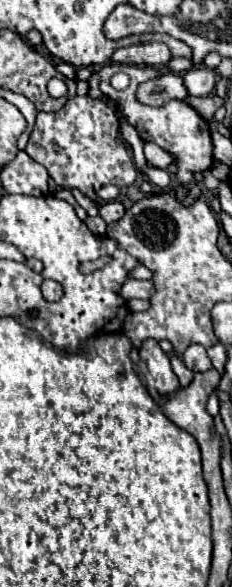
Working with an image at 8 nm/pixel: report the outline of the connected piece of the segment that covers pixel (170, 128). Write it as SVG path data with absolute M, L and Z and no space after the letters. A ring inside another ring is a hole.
M106 64L100 70L100 90L122 102L122 112L124 118L136 128L138 136L144 142L156 142L160 148L164 148L166 152L170 152L174 156L174 162L178 164L178 172L176 178L182 184L192 184L194 182L194 174L200 170L210 168L212 164L212 140L210 140L210 128L208 122L202 120L202 116L198 116L198 112L194 112L194 108L190 108L186 102L182 100L170 100L170 104L166 104L166 108L150 108L144 104L138 104L134 92L138 88L138 84L152 80L154 76L160 76L160 72L152 66L130 66L130 64ZM116 72L126 72L130 76L130 86L126 90L114 90L110 84L110 78Z

